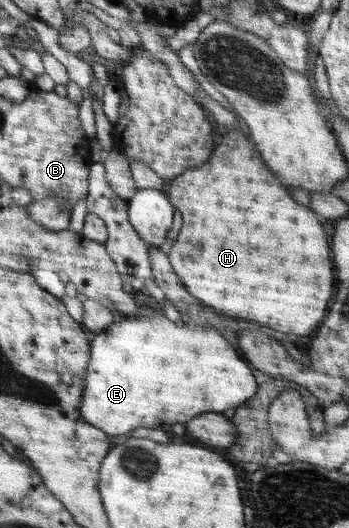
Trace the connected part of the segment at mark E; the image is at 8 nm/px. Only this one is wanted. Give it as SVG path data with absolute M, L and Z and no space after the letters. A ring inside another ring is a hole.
M153 312L148 316L139 317L123 317L117 318L103 332L98 333L91 338L90 341L90 358L87 373L85 373L84 388L80 397L78 407L80 417L93 427L98 427L101 431L109 434L111 437L115 435L127 434L136 427L162 427L165 424L181 428L187 421L191 421L194 417L207 412L220 412L226 409L235 409L243 405L256 391L258 383L255 371L249 367L249 363L241 353L235 353L236 347L227 345L227 341L215 331L215 329L203 329L195 323L173 322L169 320L163 312Z

